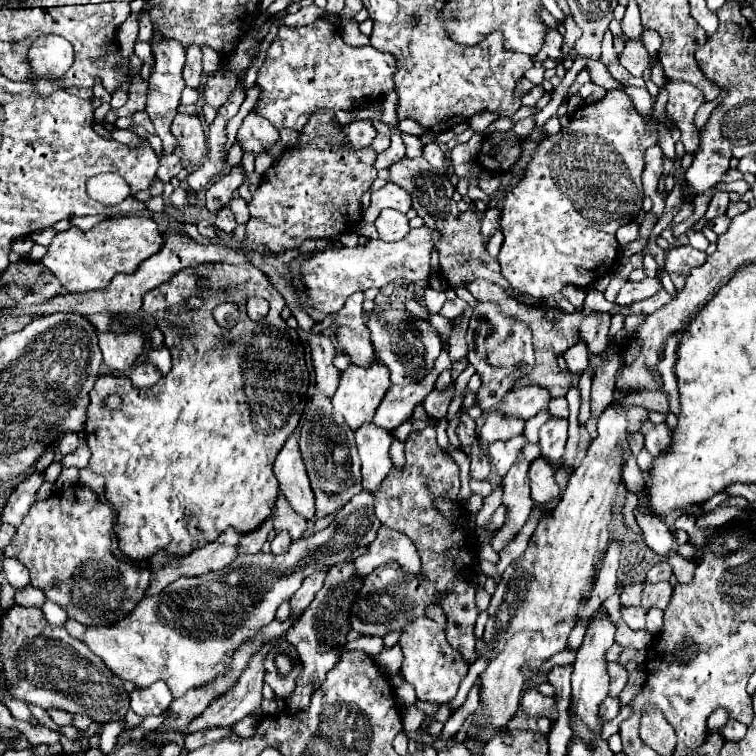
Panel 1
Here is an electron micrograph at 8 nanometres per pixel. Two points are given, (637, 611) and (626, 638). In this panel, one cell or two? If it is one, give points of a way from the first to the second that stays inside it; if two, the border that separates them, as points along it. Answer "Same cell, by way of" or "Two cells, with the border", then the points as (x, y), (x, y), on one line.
Two cells, with the border (620, 620), (627, 624), (627, 626), (631, 628), (631, 630), (645, 629)

